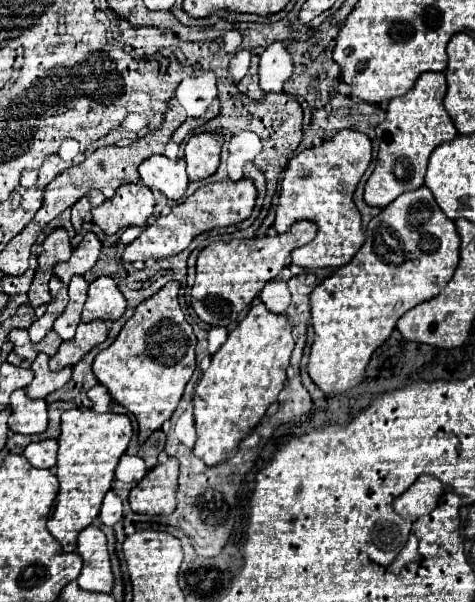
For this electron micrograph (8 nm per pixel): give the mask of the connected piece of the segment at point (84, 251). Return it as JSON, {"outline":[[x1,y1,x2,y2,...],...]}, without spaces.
{"outline":[[86,233,82,243,74,249,72,257,68,261,54,265,54,275,60,277,64,285,68,285,74,275,84,275,94,267,94,263,98,261,100,249,102,249,102,243,96,237,96,233]]}

